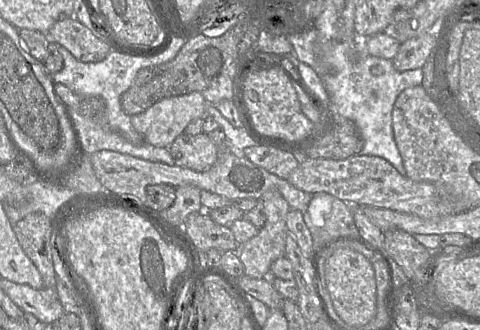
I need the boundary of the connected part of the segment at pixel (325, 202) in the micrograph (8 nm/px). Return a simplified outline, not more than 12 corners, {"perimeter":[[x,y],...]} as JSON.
{"perimeter":[[328,193],[313,194],[304,222],[313,256],[349,238],[362,242],[355,206]]}

